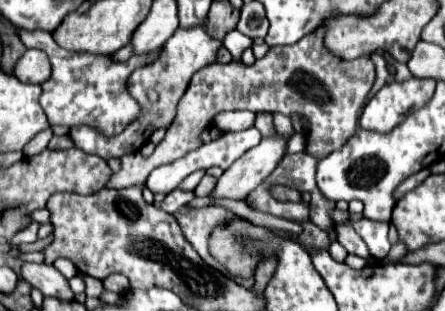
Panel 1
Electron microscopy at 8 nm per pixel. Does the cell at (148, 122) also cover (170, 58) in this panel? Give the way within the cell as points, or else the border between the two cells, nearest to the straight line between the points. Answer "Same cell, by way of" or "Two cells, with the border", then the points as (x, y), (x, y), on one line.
Same cell, by way of (159, 106), (168, 80)

